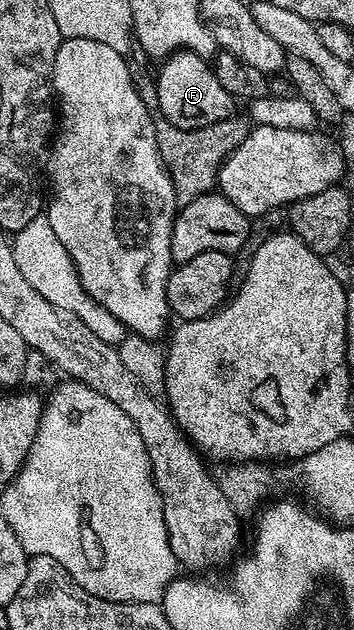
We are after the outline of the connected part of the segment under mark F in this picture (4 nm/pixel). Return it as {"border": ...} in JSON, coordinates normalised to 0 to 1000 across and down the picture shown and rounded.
{"border":[[[508,78],[503,84],[483,86],[452,103],[460,105],[452,106],[449,116],[444,110],[438,137],[444,138],[444,157],[449,159],[446,184],[458,190],[489,195],[489,202],[562,205],[667,184],[667,156],[653,154],[647,144],[636,144],[636,138],[624,138],[624,132],[613,132],[613,119],[605,108],[576,92],[562,90],[551,84],[537,84],[531,78]]]}

